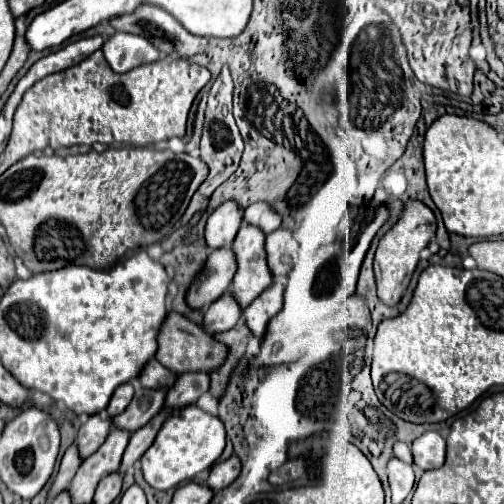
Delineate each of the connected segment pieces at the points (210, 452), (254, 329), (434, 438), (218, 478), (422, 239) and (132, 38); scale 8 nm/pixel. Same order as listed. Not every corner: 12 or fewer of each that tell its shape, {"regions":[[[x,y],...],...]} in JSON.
{"regions":[[[187,405],[143,453],[159,491],[209,469],[225,449],[223,423]],[[275,281],[243,309],[251,335],[263,339],[283,307],[285,285]],[[427,431],[413,441],[413,459],[421,469],[445,463],[445,439]],[[231,455],[211,467],[207,485],[221,491],[237,479],[241,461]],[[409,201],[375,253],[377,295],[395,307],[437,229]],[[115,33],[101,47],[115,73],[159,59],[139,35]]]}

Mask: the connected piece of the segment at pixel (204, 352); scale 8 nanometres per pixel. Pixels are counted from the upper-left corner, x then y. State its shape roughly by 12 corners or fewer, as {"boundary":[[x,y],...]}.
{"boundary":[[171,311],[157,361],[173,373],[221,367],[227,345]]}

